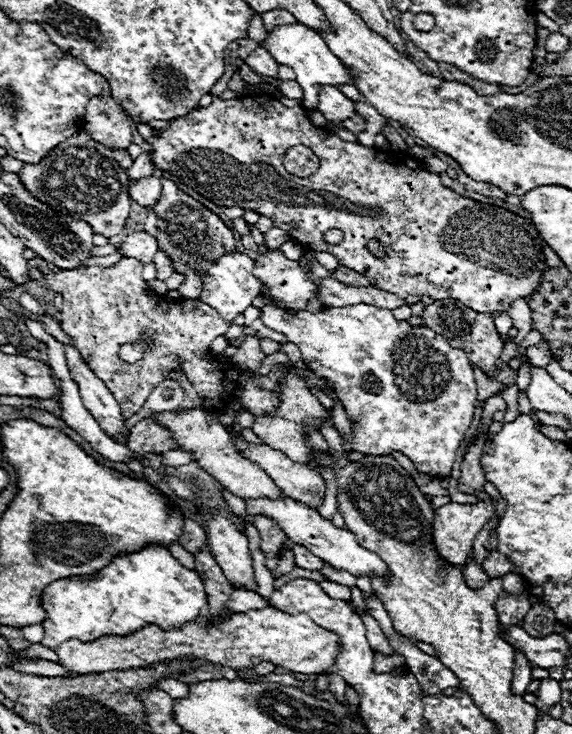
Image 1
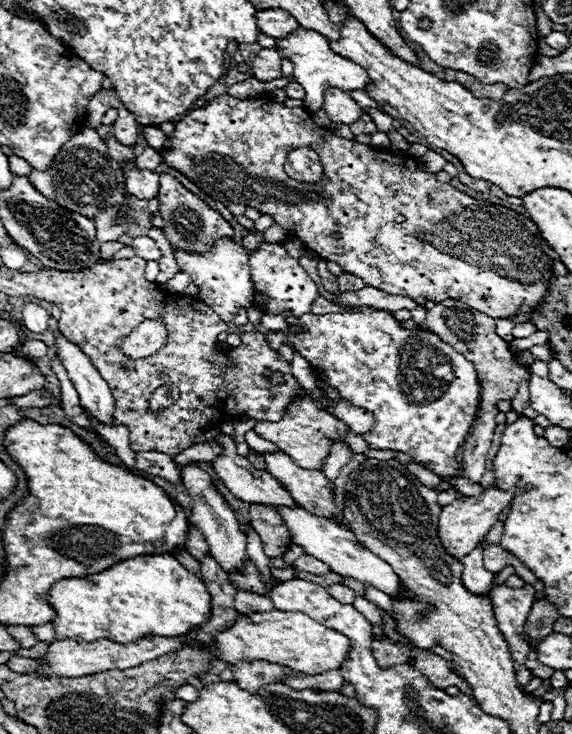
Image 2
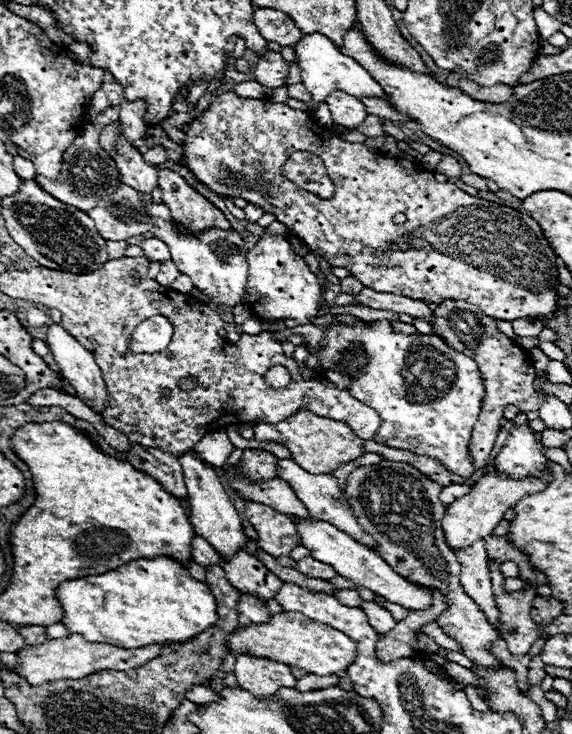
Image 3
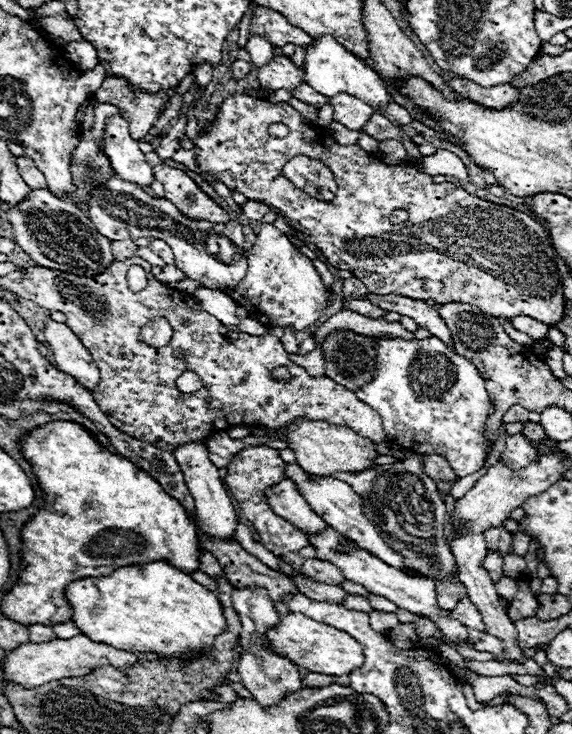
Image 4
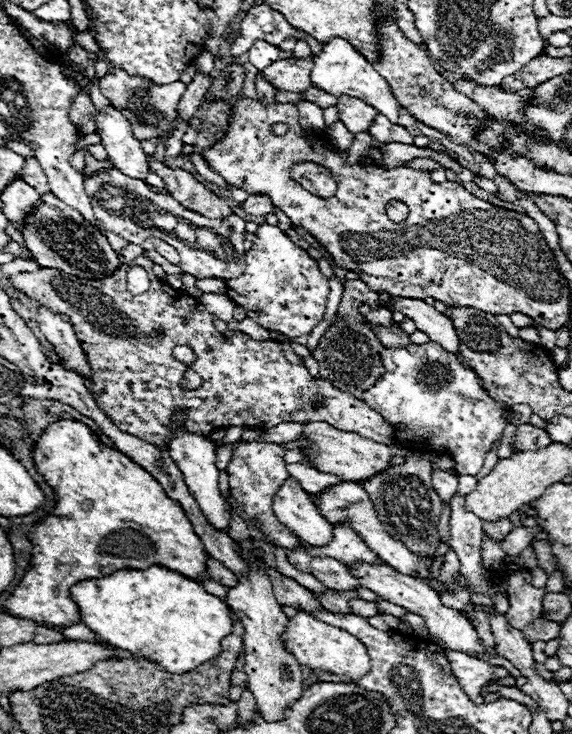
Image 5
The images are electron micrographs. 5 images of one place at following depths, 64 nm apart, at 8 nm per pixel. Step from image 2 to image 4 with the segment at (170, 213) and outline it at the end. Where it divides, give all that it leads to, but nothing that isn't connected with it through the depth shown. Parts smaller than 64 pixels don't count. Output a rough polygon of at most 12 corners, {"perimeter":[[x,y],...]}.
{"perimeter":[[154,166],[164,198],[196,220],[228,222],[218,206],[182,170]]}

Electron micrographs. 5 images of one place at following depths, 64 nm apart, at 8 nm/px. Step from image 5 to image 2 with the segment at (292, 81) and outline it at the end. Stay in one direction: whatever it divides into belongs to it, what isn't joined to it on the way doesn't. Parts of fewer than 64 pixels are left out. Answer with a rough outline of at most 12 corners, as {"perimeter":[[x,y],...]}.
{"perimeter":[[262,48],[252,58],[252,74],[260,82],[282,78],[280,54]]}

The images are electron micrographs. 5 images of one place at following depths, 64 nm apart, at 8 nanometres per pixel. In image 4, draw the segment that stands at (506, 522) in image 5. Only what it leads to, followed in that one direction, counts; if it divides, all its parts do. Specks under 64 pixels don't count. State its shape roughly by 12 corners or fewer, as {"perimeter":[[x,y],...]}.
{"perimeter":[[504,526],[484,532],[486,546],[510,554],[512,534]]}

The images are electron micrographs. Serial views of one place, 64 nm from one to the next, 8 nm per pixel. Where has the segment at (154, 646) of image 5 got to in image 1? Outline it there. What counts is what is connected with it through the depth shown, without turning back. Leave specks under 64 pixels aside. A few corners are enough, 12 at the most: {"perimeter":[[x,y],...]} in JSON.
{"perimeter":[[168,548],[42,594],[42,644],[198,620],[208,596]]}

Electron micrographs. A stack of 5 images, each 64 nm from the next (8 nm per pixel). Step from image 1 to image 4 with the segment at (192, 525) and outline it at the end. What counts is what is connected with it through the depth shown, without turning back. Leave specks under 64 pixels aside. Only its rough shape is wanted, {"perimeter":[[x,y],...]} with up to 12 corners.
{"perimeter":[[202,550],[200,570],[208,576],[224,576],[222,566],[208,550]]}

